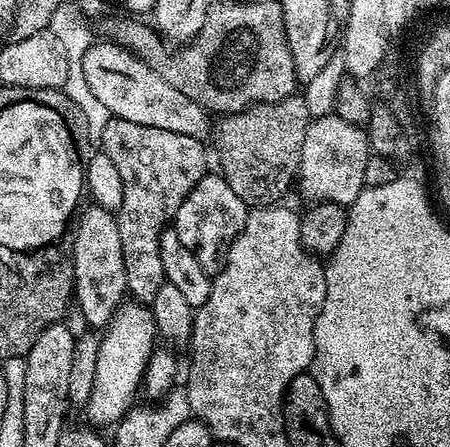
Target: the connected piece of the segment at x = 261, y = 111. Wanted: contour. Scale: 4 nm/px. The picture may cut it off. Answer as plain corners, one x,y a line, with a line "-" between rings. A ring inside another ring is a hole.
302,95
286,97
267,105
251,105
243,113
227,113
217,118
212,145
218,148
216,161
217,164
218,161
222,164
221,176
225,177
228,187
232,187
236,195
240,195
247,207
279,204
283,200
282,196
292,189
300,167
300,155
304,151
304,137
308,135
311,120
312,116

